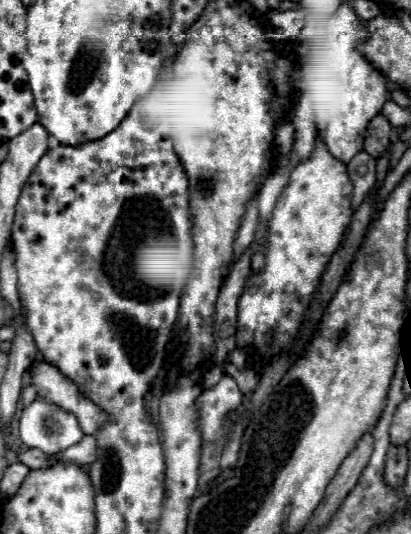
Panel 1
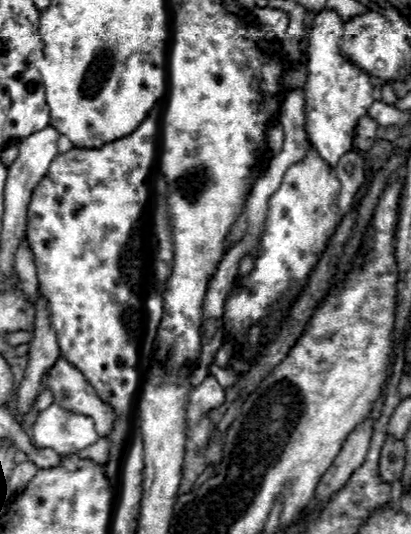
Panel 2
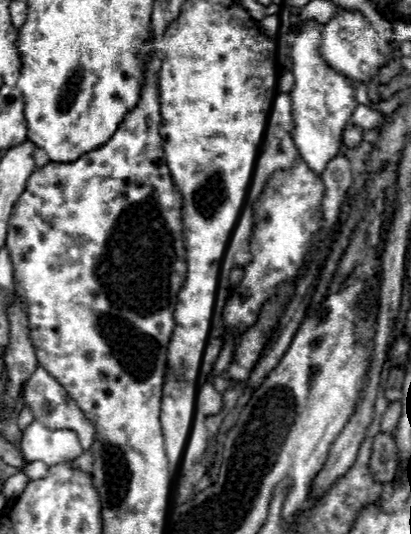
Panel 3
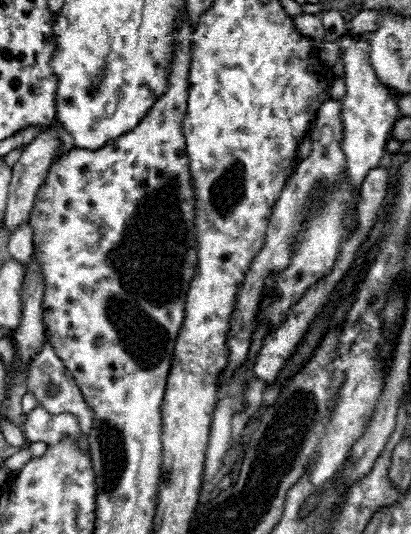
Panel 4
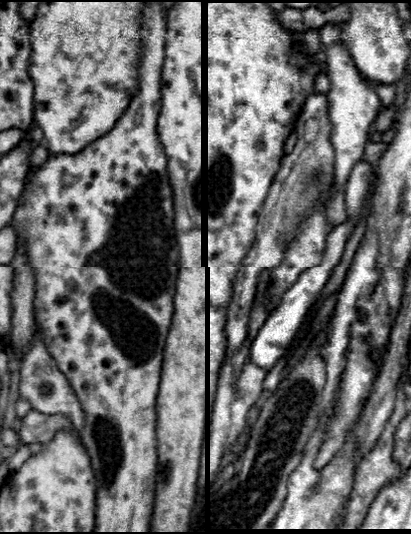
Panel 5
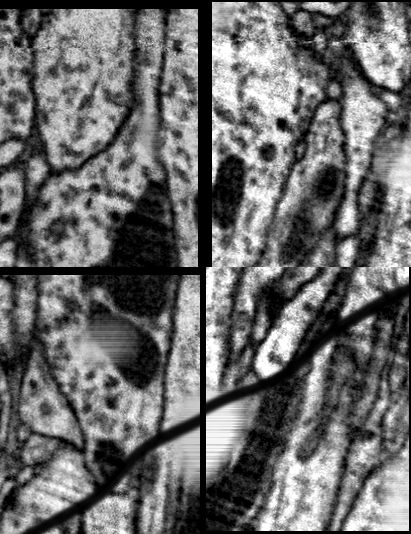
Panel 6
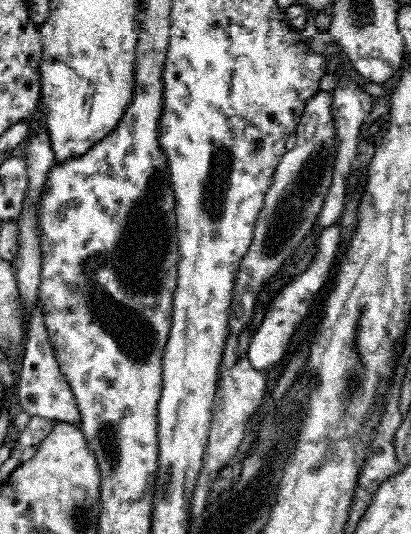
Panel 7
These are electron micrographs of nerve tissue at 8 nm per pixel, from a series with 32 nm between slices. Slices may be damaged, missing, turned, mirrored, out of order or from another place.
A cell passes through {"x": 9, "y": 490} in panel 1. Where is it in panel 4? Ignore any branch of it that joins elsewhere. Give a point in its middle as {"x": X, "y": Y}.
{"x": 17, "y": 462}

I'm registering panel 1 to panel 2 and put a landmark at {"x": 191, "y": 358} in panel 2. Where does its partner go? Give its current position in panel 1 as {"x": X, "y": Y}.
{"x": 206, "y": 359}

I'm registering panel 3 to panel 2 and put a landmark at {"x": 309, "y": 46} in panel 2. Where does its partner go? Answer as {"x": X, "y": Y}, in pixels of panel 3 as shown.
{"x": 292, "y": 51}

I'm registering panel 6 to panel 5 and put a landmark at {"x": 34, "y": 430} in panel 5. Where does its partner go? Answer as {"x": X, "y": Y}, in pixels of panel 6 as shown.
{"x": 35, "y": 452}

